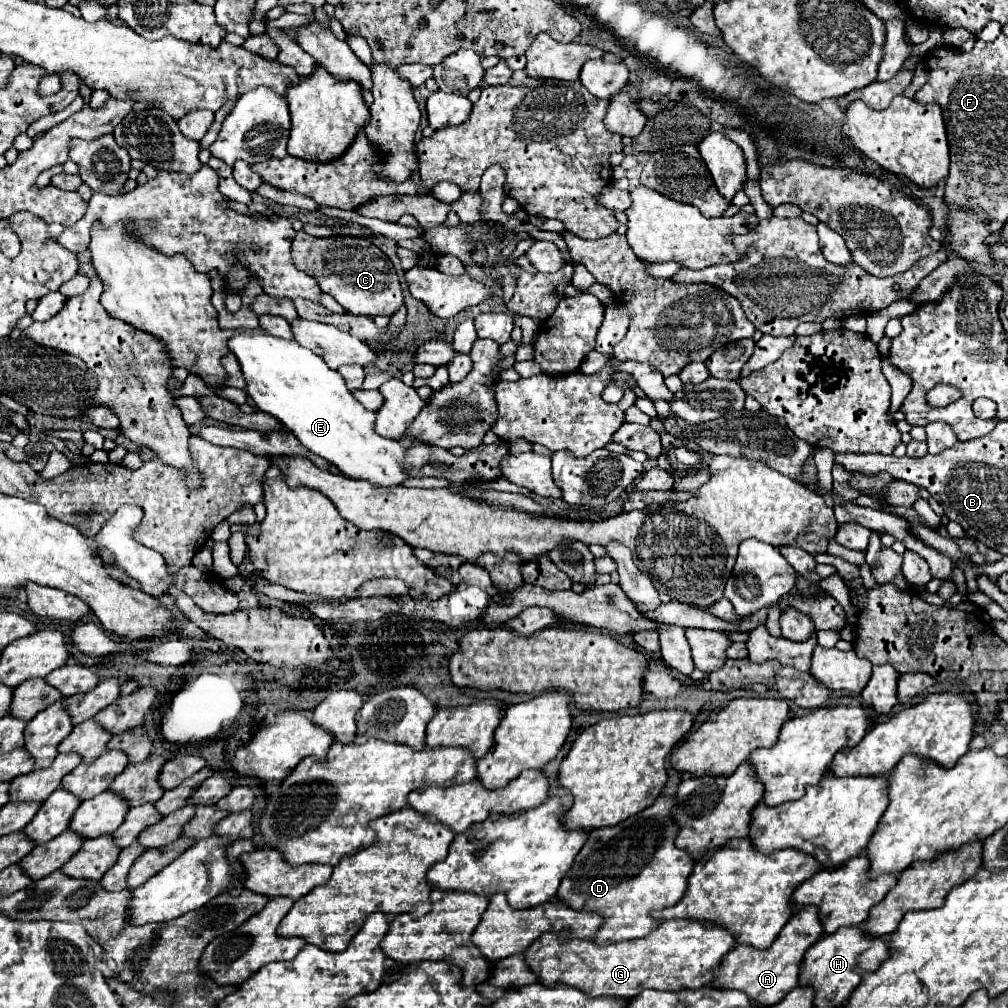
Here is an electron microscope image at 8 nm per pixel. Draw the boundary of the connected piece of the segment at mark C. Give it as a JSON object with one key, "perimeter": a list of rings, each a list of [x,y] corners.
{"perimeter":[[[298,231],[292,241],[292,261],[300,271],[312,275],[320,289],[332,295],[352,315],[392,317],[404,305],[396,269],[392,273],[392,261],[374,245],[360,247],[354,237],[318,239]]]}

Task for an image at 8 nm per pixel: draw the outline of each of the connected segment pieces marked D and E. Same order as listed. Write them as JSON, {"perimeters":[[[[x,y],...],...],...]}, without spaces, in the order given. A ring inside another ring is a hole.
{"perimeters":[[[[660,795],[656,803],[616,827],[596,829],[576,855],[570,871],[560,883],[556,899],[572,909],[598,913],[604,923],[598,929],[596,945],[608,945],[628,939],[640,939],[656,929],[660,921],[650,917],[650,911],[676,905],[686,893],[686,883],[692,873],[692,859],[684,849],[674,845],[676,825],[670,817],[674,797]]],[[[240,329],[240,333],[236,333],[228,341],[228,345],[230,345],[230,351],[238,357],[240,365],[242,365],[242,373],[244,373],[244,379],[248,383],[246,391],[254,399],[258,409],[276,417],[288,431],[292,431],[300,439],[300,443],[306,445],[308,451],[320,455],[322,459],[326,459],[330,463],[334,463],[342,475],[346,475],[350,479],[368,481],[380,489],[398,487],[410,477],[406,467],[404,467],[404,453],[406,453],[404,443],[378,435],[374,431],[374,419],[376,419],[374,413],[366,411],[354,399],[352,391],[348,391],[342,375],[338,371],[332,371],[310,349],[300,347],[294,339],[286,341],[286,339],[272,337],[272,335],[264,333],[262,329],[254,329],[254,331]]]]}

